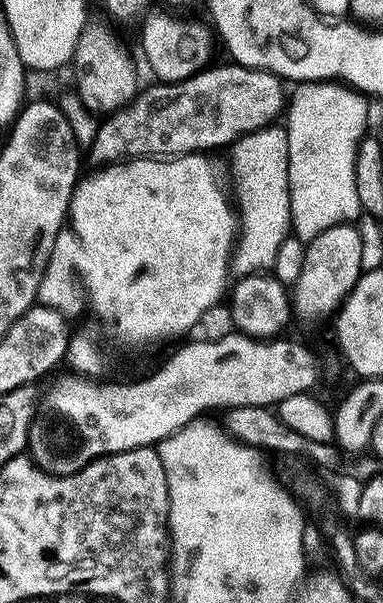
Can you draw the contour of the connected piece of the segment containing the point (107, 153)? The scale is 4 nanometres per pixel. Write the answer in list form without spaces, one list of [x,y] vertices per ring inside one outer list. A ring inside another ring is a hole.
[[[237,64],[211,65],[188,81],[170,85],[153,84],[141,91],[125,109],[111,114],[98,127],[98,135],[88,150],[88,162],[94,168],[117,166],[123,160],[173,160],[187,154],[206,154],[210,150],[233,147],[244,136],[267,129],[287,113],[287,83],[275,74],[263,70],[249,70]]]

